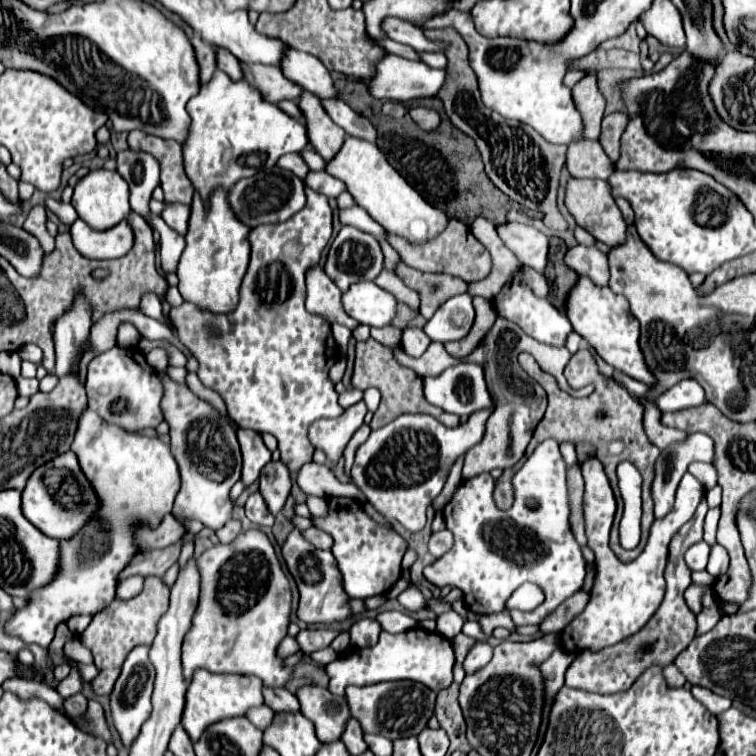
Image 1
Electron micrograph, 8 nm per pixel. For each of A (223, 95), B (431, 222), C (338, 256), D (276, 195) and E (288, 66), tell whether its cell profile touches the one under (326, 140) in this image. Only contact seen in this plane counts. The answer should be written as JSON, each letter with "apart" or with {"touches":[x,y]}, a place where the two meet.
{"A":{"touches":[306,132]},"B":{"touches":[338,149]},"C":"apart","D":"apart","E":{"touches":[312,93]}}

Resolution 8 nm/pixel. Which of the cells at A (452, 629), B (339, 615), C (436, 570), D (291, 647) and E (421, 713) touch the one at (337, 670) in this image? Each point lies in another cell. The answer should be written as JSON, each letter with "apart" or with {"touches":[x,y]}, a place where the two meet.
{"A":{"touches":[442,636]},"B":"apart","C":"apart","D":"apart","E":{"touches":[391,680]}}

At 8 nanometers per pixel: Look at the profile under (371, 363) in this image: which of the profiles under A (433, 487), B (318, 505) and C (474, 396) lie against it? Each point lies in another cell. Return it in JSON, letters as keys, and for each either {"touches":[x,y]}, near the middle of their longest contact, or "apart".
{"A":{"touches":[418,412]},"B":"apart","C":{"touches":[436,405]}}

